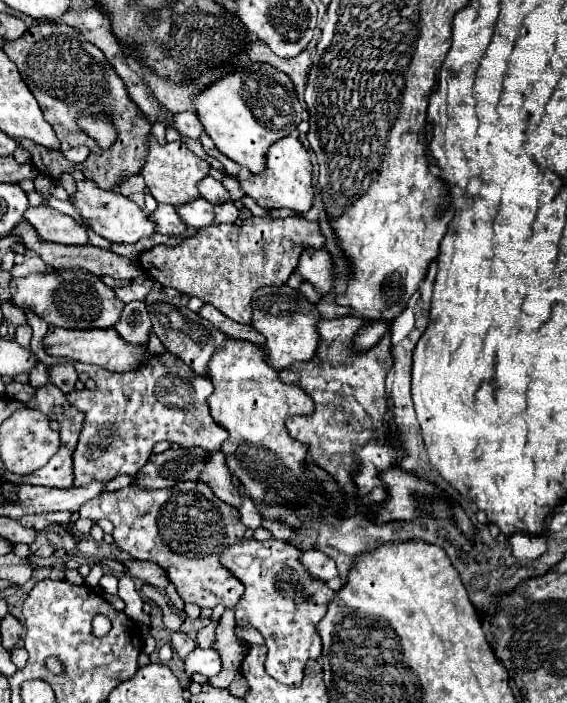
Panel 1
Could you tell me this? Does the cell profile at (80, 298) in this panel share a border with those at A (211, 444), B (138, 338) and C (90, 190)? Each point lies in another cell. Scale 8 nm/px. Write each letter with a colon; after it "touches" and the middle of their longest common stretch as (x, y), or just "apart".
A: touches (38, 315)
B: touches (119, 316)
C: apart

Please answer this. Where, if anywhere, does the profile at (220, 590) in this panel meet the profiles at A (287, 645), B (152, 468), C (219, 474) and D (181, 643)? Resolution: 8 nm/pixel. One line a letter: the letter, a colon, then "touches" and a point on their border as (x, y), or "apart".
A: touches (231, 572)
B: touches (163, 488)
C: touches (215, 494)
D: apart

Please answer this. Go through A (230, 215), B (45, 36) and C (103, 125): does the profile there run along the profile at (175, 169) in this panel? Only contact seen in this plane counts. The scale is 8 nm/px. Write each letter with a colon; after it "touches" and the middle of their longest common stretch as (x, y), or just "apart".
A: apart
B: touches (145, 153)
C: apart

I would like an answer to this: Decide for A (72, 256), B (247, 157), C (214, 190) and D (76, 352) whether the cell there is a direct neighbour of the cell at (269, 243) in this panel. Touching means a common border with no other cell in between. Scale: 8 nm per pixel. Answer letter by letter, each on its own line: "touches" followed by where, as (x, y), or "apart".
A: touches (139, 265)
B: apart
C: apart
D: apart

